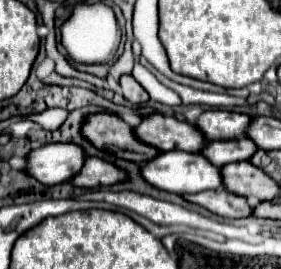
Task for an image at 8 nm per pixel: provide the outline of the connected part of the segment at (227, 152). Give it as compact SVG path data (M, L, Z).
M236 138L236 140L214 140L208 142L202 154L216 166L226 166L232 162L242 162L250 160L258 146L250 138Z

